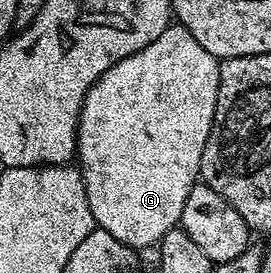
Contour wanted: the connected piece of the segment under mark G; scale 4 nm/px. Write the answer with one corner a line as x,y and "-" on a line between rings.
172,23
167,29
160,31
157,39
152,39
152,43
148,43
148,47
120,59
120,63
108,67
108,71
104,71
104,75
100,75
100,79
88,91
78,116
78,147
76,150
76,167
82,172
84,191
88,195
88,207
92,211
97,228
108,231
108,235
120,239
120,243
124,243
129,249
135,251
143,251
142,249
148,248
149,245
150,248
157,246
162,237
168,235
168,231
176,228
182,219
188,191
192,191
192,187
200,177
198,168
200,167
200,159
204,155
204,143
208,143
208,135
212,131
212,119
216,111
219,87
219,58
204,51
204,47
200,47
200,43
196,43
192,31
188,31
177,23

